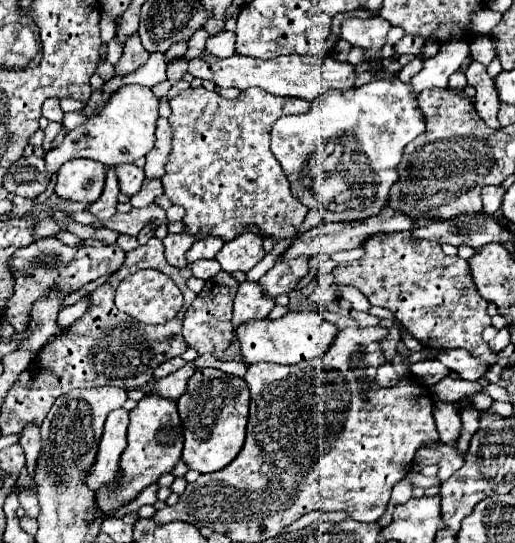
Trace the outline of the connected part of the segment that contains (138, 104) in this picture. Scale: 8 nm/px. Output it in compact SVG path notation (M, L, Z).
M143 85L121 87L99 115L89 117L83 125L69 131L63 143L45 155L49 177L55 171L59 171L65 159L73 159L73 157L89 157L101 161L103 165L135 163L137 159L145 157L155 145L155 127L159 119L157 109L159 109L159 99L153 95L149 87Z

